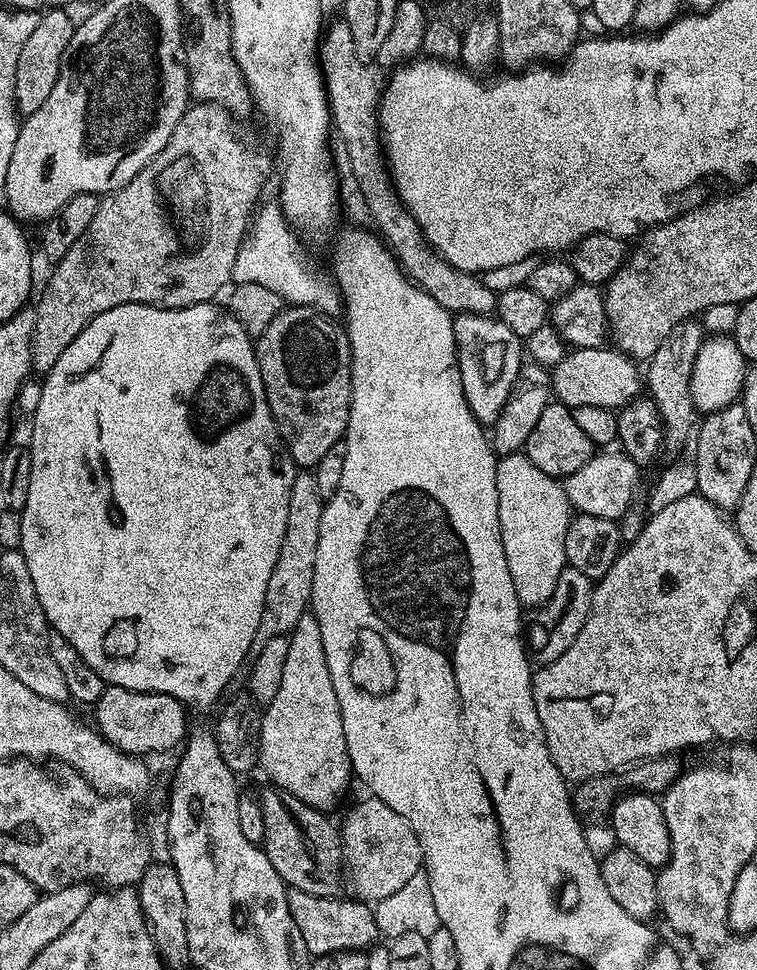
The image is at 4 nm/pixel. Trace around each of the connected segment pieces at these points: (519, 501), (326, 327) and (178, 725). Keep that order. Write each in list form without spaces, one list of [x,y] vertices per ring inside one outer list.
[[[523,451],[510,452],[497,459],[496,481],[498,522],[506,566],[510,566],[510,578],[514,578],[514,590],[521,605],[547,605],[555,597],[558,578],[568,563],[565,541],[574,509],[563,483],[555,476],[542,474],[538,466],[527,463]]]
[[[288,306],[255,341],[276,431],[300,470],[315,469],[330,446],[343,441],[350,418],[352,355],[347,331],[334,323],[314,307]]]
[[[108,686],[96,701],[94,711],[96,731],[119,752],[133,758],[147,757],[147,752],[170,751],[185,739],[190,727],[190,716],[184,705],[161,692],[135,692],[122,686]]]

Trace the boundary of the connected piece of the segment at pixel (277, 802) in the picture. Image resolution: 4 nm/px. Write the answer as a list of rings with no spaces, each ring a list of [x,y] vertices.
[[[269,787],[269,792],[262,796],[266,834],[263,849],[270,858],[270,866],[278,870],[288,888],[306,890],[306,894],[315,896],[336,896],[342,880],[342,861],[344,849],[342,836],[327,820],[325,813],[318,808],[304,804],[294,794],[281,792],[279,788]]]

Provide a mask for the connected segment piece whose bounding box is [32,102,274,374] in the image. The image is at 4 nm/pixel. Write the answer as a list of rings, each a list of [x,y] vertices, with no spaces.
[[[196,102],[184,111],[184,116],[174,126],[174,134],[170,134],[170,142],[151,162],[138,173],[134,179],[122,186],[117,192],[109,192],[103,197],[98,206],[98,214],[94,214],[94,222],[86,229],[86,234],[70,246],[66,258],[55,261],[52,277],[40,296],[40,301],[34,304],[36,309],[36,321],[34,322],[34,334],[32,335],[32,367],[40,374],[46,374],[58,362],[62,350],[82,334],[84,327],[98,314],[106,314],[106,310],[114,310],[114,306],[126,306],[127,304],[154,304],[157,308],[185,308],[195,304],[206,304],[215,301],[220,291],[223,293],[229,287],[234,270],[235,258],[238,256],[240,244],[249,230],[250,221],[254,216],[254,209],[257,207],[261,188],[269,175],[274,171],[274,160],[264,148],[255,148],[252,144],[243,144],[232,120],[228,117],[227,107],[216,102]]]

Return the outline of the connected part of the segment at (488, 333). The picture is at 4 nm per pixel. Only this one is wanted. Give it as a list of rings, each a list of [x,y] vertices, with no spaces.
[[[458,312],[452,317],[452,325],[464,397],[474,418],[485,426],[491,426],[520,377],[520,366],[526,360],[525,345],[521,336],[514,334],[514,330],[495,315]]]

